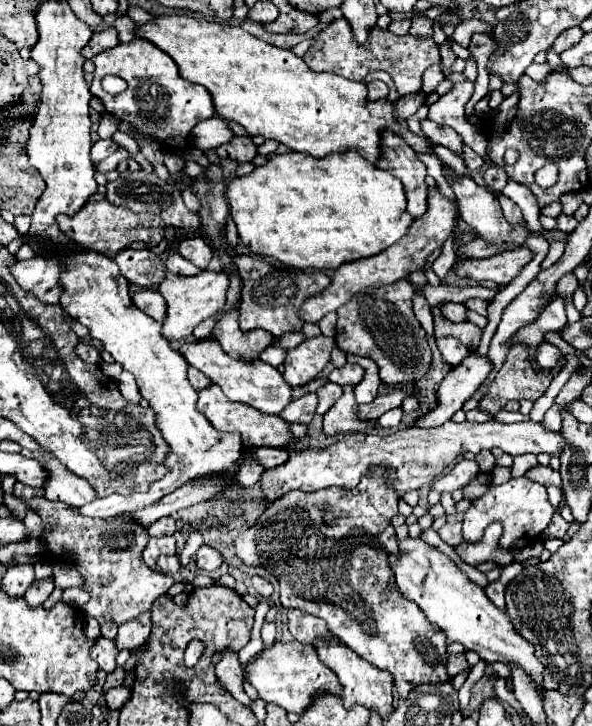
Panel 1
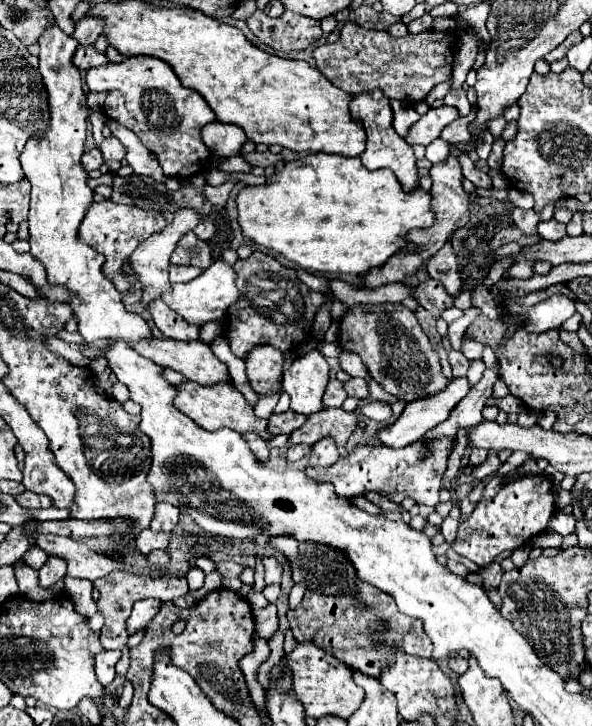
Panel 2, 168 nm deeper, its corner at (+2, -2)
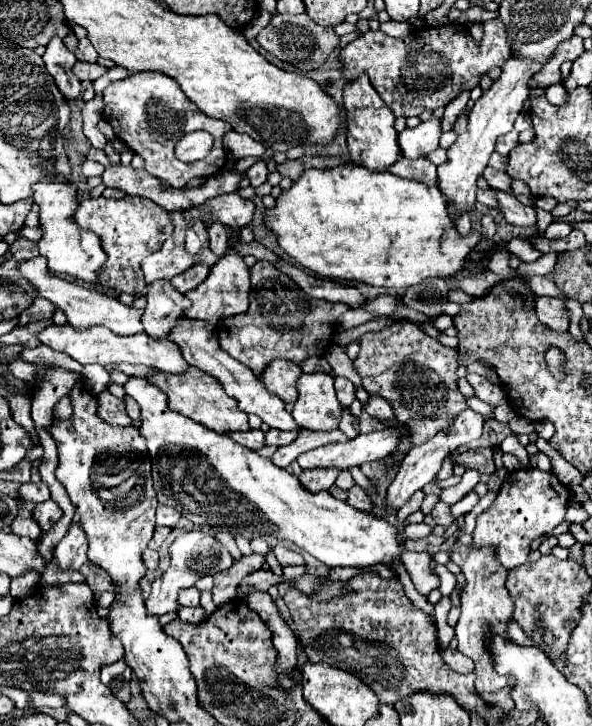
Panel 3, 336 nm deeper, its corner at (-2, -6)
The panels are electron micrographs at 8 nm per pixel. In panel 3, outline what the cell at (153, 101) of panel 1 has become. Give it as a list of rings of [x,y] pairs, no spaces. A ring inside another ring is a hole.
[[[133,73],[125,81],[111,83],[103,91],[105,99],[105,109],[103,109],[103,119],[111,123],[115,135],[137,155],[145,159],[145,169],[167,181],[171,187],[185,187],[191,179],[201,177],[207,179],[211,175],[217,175],[223,165],[225,165],[225,147],[223,147],[223,135],[231,131],[231,125],[225,121],[209,119],[193,101],[181,93],[179,85],[161,73]],[[189,131],[207,131],[215,137],[215,147],[213,151],[193,163],[183,163],[175,157],[175,143]]]

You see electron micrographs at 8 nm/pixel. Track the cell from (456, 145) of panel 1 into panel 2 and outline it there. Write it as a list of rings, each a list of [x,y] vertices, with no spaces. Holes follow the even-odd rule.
[[[461,153],[461,169],[463,169],[463,175],[477,187],[491,187],[491,179],[487,173],[481,173],[475,163],[469,159],[467,153]]]

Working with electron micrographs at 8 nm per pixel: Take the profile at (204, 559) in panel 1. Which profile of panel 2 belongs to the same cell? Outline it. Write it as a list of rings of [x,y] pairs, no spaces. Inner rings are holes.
[[[219,561],[217,563],[217,571],[223,575],[223,587],[231,589],[231,591],[239,591],[241,581],[237,579],[239,573],[243,571],[241,565],[237,565],[235,561]]]

